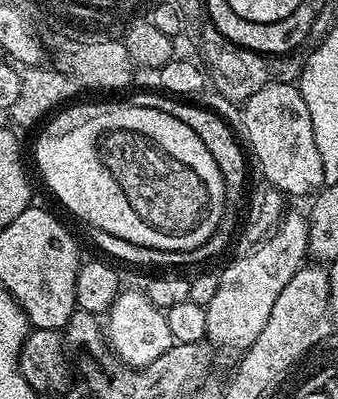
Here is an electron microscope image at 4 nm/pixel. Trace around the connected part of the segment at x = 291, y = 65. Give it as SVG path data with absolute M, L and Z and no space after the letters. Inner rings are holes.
M210 23L203 25L200 34L200 54L199 57L207 70L211 85L214 84L222 97L236 104L243 103L264 86L297 83L301 79L302 68L305 64L305 59L298 54L272 56L244 50L243 47L228 42L228 38L224 38Z

